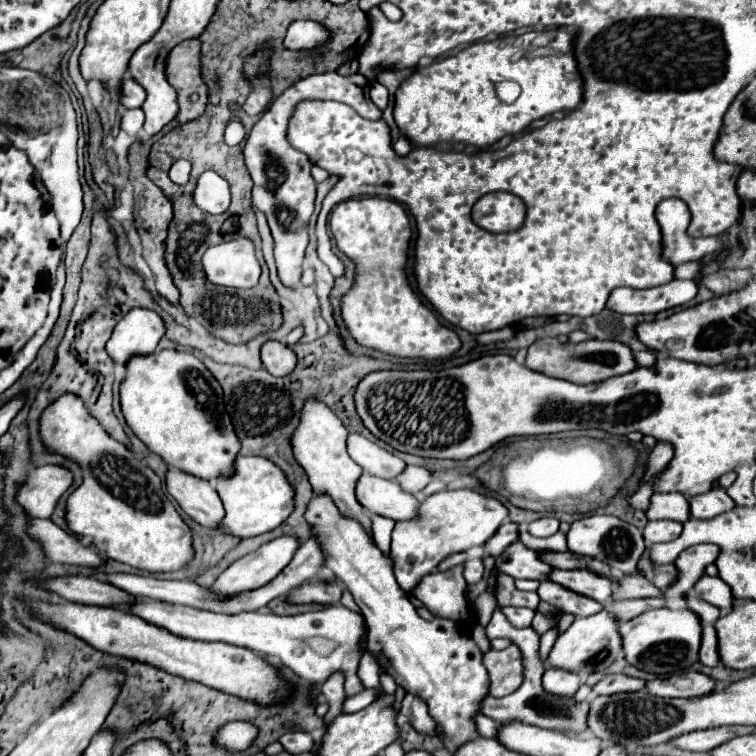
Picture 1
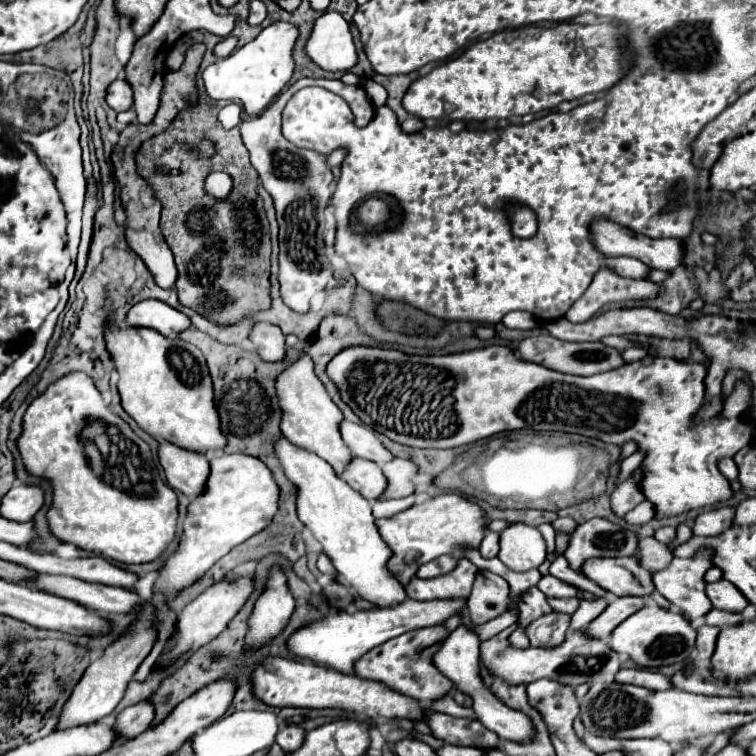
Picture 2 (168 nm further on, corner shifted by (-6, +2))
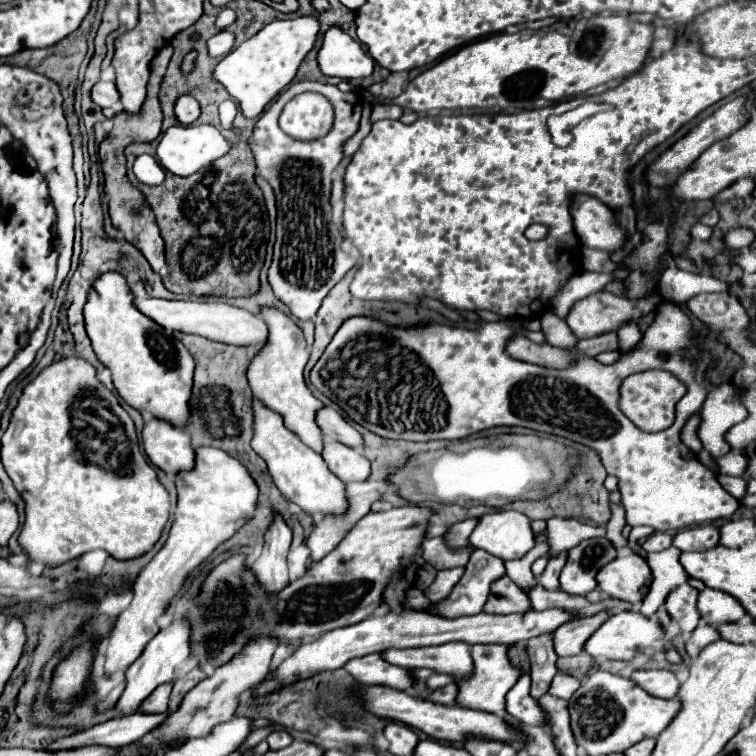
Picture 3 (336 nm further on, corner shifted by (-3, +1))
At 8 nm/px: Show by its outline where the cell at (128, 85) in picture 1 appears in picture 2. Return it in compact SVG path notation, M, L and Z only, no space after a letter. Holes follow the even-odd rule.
M115 80L107 88L107 104L115 112L129 110L133 106L133 88L131 88L131 84L127 80Z

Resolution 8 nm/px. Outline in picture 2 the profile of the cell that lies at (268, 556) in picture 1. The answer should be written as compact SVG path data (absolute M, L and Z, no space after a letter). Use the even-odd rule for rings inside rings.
M225 576L221 582L209 586L203 594L199 594L179 614L179 618L177 618L177 642L175 642L173 650L169 652L169 656L163 658L163 664L167 664L173 658L181 656L189 648L201 648L207 642L211 642L215 636L219 636L227 628L227 624L231 622L231 618L249 600L249 596L253 594L253 590L255 590L255 578L253 576L233 576L233 578L227 578Z

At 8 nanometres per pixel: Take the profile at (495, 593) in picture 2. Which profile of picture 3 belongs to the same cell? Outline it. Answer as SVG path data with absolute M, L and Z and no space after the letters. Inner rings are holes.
M508 577L498 579L492 585L488 603L484 605L484 613L496 613L496 615L510 615L510 613L524 613L532 609L528 595Z

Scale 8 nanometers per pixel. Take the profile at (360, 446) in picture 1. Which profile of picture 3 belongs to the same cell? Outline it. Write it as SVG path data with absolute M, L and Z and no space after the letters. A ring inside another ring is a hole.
M322 407L318 413L316 413L316 423L318 423L318 427L320 427L320 431L324 433L324 437L328 437L328 439L334 439L334 441L338 441L338 443L344 443L344 445L348 445L348 447L354 447L354 449L362 449L362 437L360 437L360 433L352 427L352 425L348 425L346 421L344 421L344 417L342 415L338 415L338 411L336 409L332 409L332 407Z

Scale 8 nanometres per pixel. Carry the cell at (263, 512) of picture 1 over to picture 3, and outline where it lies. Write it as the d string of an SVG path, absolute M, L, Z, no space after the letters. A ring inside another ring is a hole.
M196 447L194 453L194 469L174 475L178 509L170 537L156 557L138 573L134 581L134 599L130 607L120 613L110 633L106 647L106 677L128 669L138 659L146 643L160 631L156 619L164 613L188 573L204 563L222 541L230 539L248 517L252 517L252 509L256 509L258 487L242 463L236 463L236 459L216 447Z

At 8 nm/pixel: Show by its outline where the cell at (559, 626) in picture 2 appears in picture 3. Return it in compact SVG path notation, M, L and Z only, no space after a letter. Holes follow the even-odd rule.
M540 635L536 639L528 641L528 653L530 653L530 661L532 661L532 687L530 687L530 695L534 699L542 697L556 671L556 659L558 655L552 651L552 637L550 635Z

